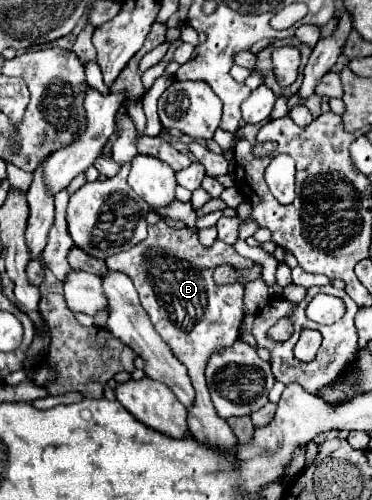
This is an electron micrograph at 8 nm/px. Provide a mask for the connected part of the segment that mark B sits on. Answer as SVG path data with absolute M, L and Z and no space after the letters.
M159 220L157 224L149 226L149 234L141 244L119 252L105 262L111 270L131 276L141 304L153 322L153 328L189 370L195 388L193 408L187 416L189 432L199 440L209 442L211 446L215 444L215 448L233 448L237 438L231 432L227 420L219 418L211 404L205 382L205 364L215 350L231 346L239 338L239 328L245 316L243 284L237 282L229 286L217 286L213 282L213 270L219 264L251 268L253 260L239 256L233 246L221 240L217 240L213 248L203 248L197 234L193 234L189 228L173 230Z

